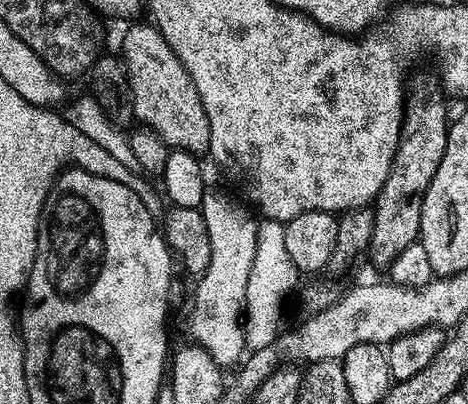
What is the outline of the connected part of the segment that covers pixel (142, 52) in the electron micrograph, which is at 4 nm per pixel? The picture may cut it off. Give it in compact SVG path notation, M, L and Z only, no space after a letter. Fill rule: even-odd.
M152 22L137 23L125 35L119 48L129 74L131 106L138 124L150 127L166 148L189 151L200 156L209 149L209 122L199 101L199 89L191 81L183 61L175 57L171 45L159 33Z

